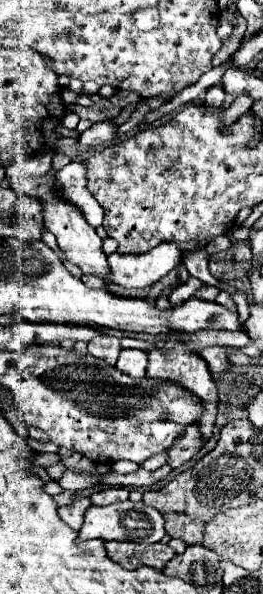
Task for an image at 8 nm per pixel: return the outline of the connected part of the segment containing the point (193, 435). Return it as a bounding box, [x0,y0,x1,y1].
[169,424,205,468]

